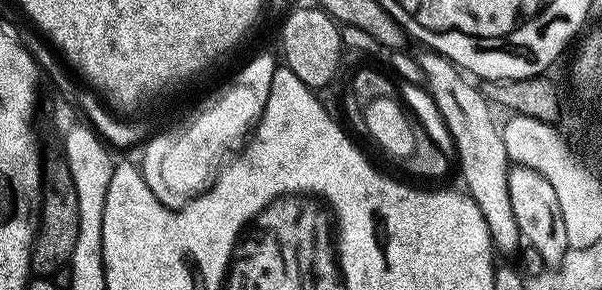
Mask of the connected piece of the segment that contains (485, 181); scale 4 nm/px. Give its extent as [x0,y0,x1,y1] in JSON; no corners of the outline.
[416,47,520,253]

